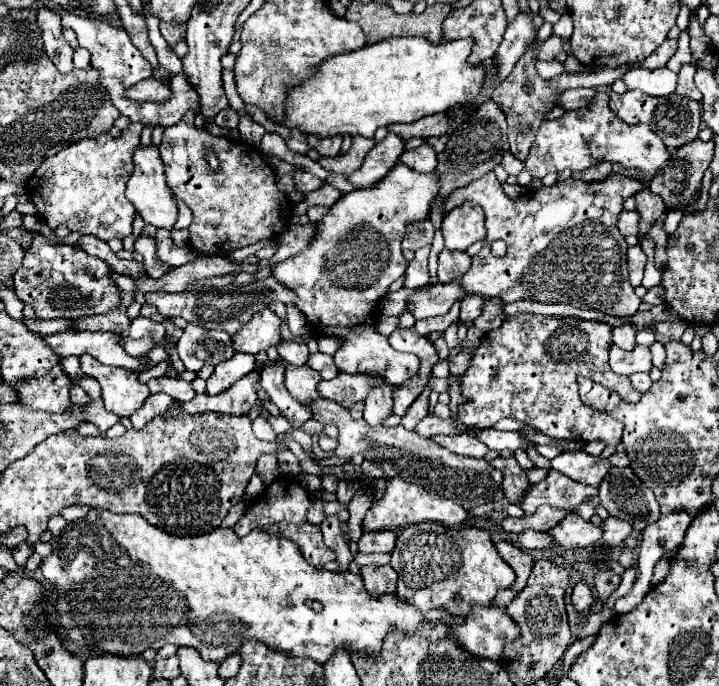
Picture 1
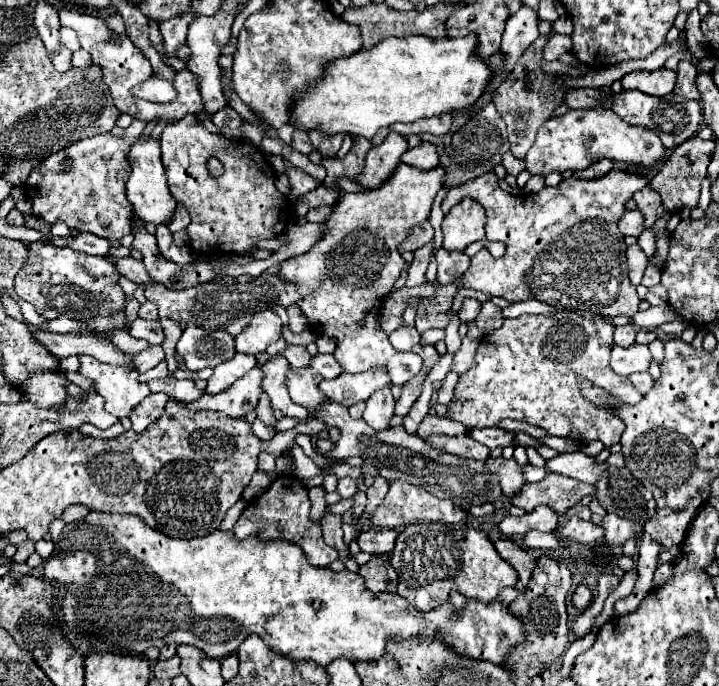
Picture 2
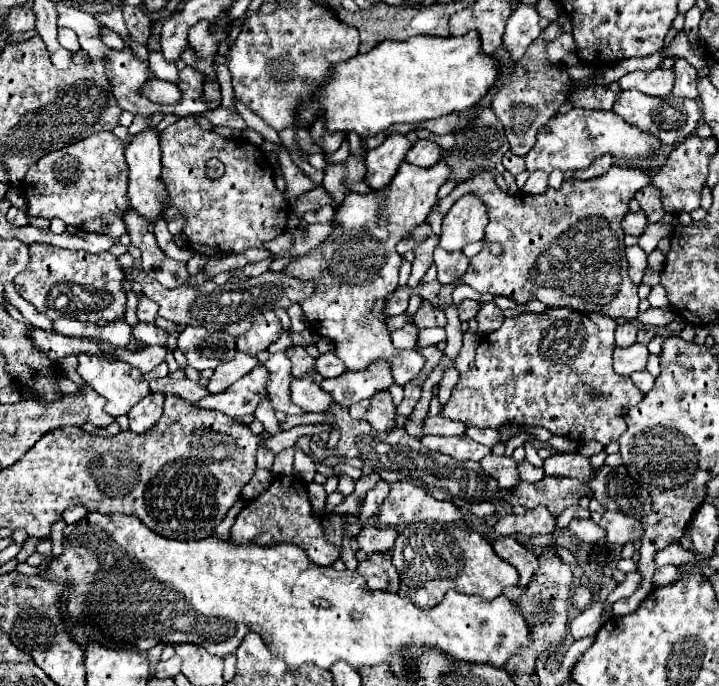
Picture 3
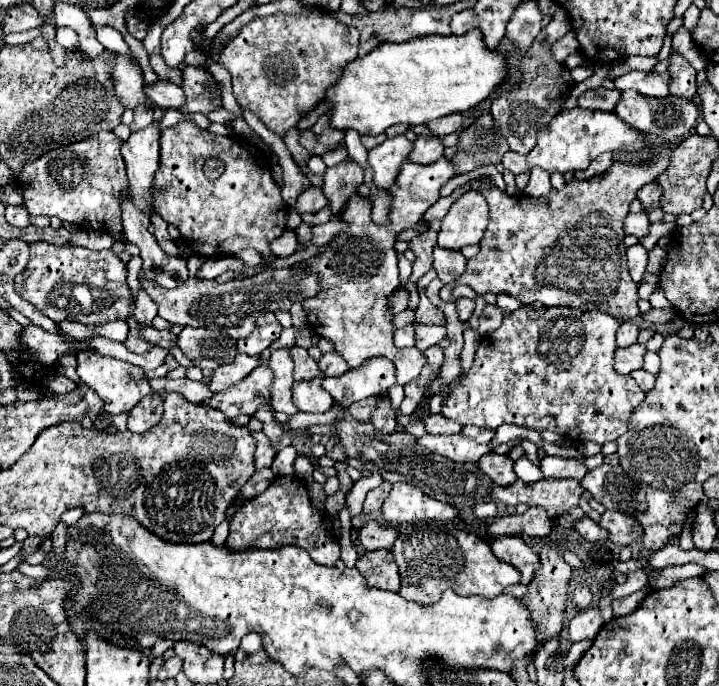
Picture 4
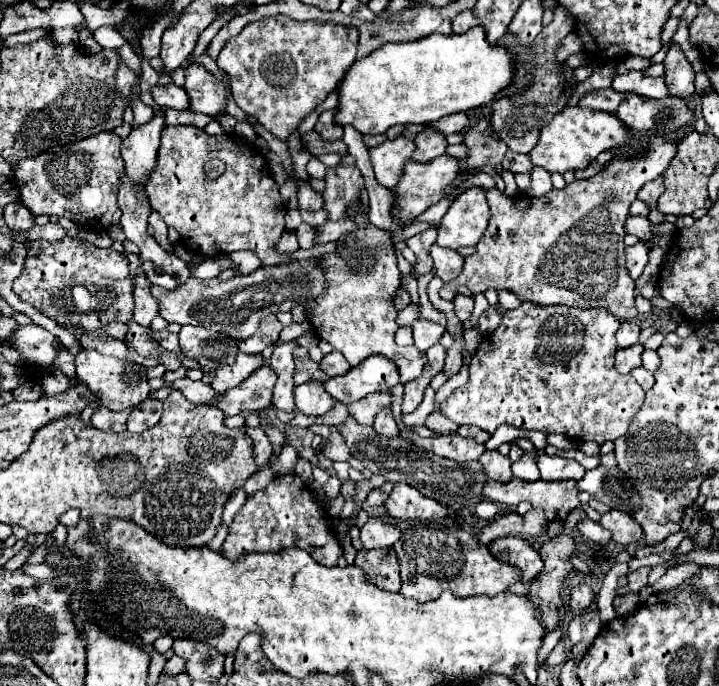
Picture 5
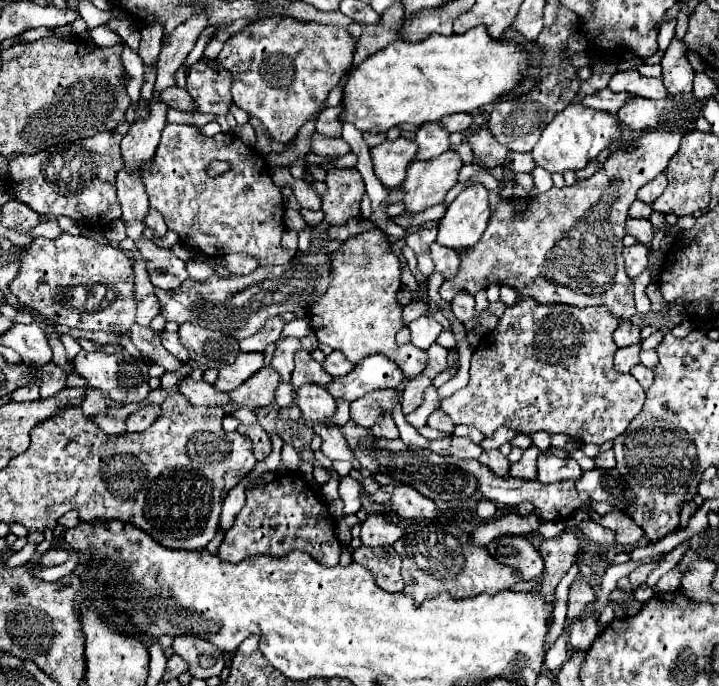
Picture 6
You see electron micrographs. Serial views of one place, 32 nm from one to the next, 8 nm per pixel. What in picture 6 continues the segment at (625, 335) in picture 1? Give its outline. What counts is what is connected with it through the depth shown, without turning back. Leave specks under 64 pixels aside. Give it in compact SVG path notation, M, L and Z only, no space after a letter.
M622 320L618 330L614 332L614 340L620 348L624 346L632 346L632 344L638 344L640 342L640 328L636 324L632 324L630 320Z

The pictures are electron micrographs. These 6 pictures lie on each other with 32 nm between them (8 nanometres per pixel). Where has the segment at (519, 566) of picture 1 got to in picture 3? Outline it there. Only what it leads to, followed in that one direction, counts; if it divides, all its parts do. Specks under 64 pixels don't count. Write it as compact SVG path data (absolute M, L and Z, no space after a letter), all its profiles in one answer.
M498 536L498 540L492 546L502 560L506 560L518 570L520 588L524 588L530 582L538 564L538 558L532 554L532 550L524 548L522 544L518 544L514 538L508 538L508 536Z

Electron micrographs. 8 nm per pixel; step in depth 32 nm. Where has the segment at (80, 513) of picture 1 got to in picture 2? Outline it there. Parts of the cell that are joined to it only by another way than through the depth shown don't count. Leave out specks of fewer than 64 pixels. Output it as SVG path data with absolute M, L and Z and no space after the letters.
M70 506L70 508L66 508L66 510L62 512L62 518L64 518L66 522L76 522L76 520L82 520L88 512L90 512L90 510L84 508L84 506Z

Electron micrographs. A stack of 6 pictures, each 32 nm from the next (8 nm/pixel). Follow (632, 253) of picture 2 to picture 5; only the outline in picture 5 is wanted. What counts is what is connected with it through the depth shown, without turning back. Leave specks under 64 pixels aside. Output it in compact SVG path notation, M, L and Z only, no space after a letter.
M642 242L626 248L626 268L634 280L642 276L646 264L648 264L648 248Z

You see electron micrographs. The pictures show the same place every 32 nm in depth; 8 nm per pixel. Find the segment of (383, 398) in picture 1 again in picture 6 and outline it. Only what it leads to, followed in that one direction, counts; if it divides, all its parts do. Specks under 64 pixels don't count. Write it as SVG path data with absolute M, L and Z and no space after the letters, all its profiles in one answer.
M384 414L382 418L376 420L376 428L372 428L372 432L376 438L398 438L398 428L396 428L392 416L388 416L388 414Z

